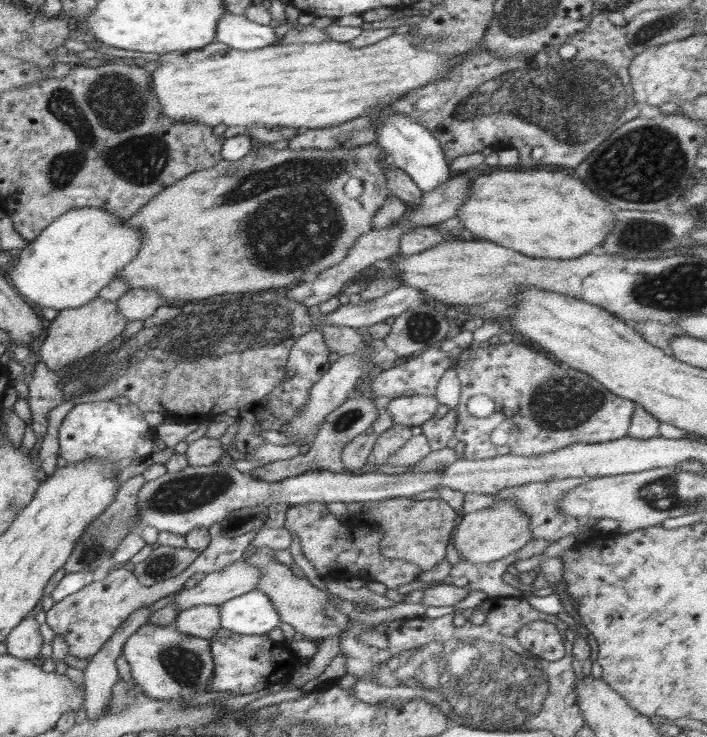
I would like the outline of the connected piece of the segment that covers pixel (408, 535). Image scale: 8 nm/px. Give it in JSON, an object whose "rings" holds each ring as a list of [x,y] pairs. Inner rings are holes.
{"rings":[[[396,497],[364,503],[363,510],[366,514],[374,516],[378,528],[382,529],[383,539],[379,547],[386,558],[414,563],[422,572],[438,566],[445,558],[446,546],[456,526],[454,519],[457,515],[457,512],[445,500],[440,498],[413,500]]]}

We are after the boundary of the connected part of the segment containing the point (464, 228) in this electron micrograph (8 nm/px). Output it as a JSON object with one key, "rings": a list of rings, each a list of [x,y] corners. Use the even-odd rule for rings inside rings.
{"rings":[[[518,170],[482,174],[471,180],[471,195],[461,204],[456,216],[460,218],[460,232],[470,238],[478,238],[512,248],[532,258],[554,258],[568,260],[600,250],[602,240],[614,229],[614,213],[608,210],[606,202],[598,194],[590,192],[578,178],[566,176],[562,172],[546,170]]]}

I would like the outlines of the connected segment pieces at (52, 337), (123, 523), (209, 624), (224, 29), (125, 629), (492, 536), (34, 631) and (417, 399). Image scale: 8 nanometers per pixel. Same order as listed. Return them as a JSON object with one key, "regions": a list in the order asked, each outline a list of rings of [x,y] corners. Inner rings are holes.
{"regions":[[[[96,297],[78,308],[61,310],[54,320],[49,321],[45,341],[37,354],[46,363],[48,370],[58,372],[68,364],[88,357],[90,353],[108,345],[113,338],[120,337],[126,322],[127,318],[119,313],[115,302]]],[[[136,475],[118,487],[112,504],[109,504],[100,516],[89,522],[89,525],[82,531],[82,536],[76,541],[72,554],[64,563],[63,568],[66,570],[66,574],[78,571],[95,571],[104,562],[108,562],[109,571],[124,566],[123,563],[115,563],[112,555],[126,534],[139,531],[137,496],[139,489],[144,486],[145,482],[146,479],[142,475]]],[[[218,605],[196,606],[182,610],[174,622],[178,632],[211,640],[220,629],[221,620]]],[[[226,11],[217,22],[216,38],[236,50],[261,49],[278,41],[274,29],[269,25],[248,20],[244,15]]],[[[150,607],[142,608],[138,612],[134,612],[129,618],[126,618],[120,628],[118,628],[112,637],[102,646],[102,649],[92,658],[89,659],[89,663],[84,673],[84,689],[85,689],[85,698],[84,702],[84,713],[85,718],[88,718],[90,721],[96,721],[110,706],[112,702],[111,694],[112,687],[119,681],[118,671],[116,668],[116,659],[122,655],[122,650],[124,644],[129,641],[129,637],[139,628],[144,626],[149,622],[148,618],[151,616]]],[[[498,498],[491,507],[475,510],[463,516],[454,535],[454,546],[460,560],[476,564],[500,560],[524,548],[532,538],[529,518],[512,501]]],[[[26,618],[8,634],[5,641],[7,654],[24,660],[38,661],[43,638],[35,618]]],[[[414,396],[394,397],[387,406],[394,425],[402,425],[418,430],[436,414],[439,402],[436,397]]]]}

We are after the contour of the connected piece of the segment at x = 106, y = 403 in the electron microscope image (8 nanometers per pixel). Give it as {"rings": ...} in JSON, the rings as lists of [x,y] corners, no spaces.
{"rings":[[[113,399],[99,400],[98,402],[76,403],[66,415],[59,427],[59,456],[65,458],[70,464],[78,464],[89,458],[97,458],[101,462],[111,461],[121,468],[132,464],[134,458],[146,458],[155,449],[152,447],[155,438],[155,429],[148,425],[143,416],[143,410],[134,406],[117,404]]]}

